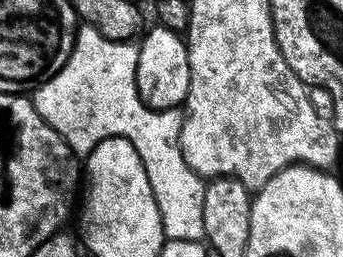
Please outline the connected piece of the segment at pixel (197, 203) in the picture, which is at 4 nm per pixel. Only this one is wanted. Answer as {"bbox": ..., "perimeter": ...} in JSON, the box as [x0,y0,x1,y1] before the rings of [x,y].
{"bbox":[33,25,206,240],"perimeter":[[[85,25],[79,26],[78,36],[72,49],[72,57],[50,79],[45,80],[33,92],[34,108],[44,117],[48,125],[52,125],[75,156],[90,155],[92,149],[107,140],[108,137],[122,136],[140,155],[149,184],[152,185],[157,207],[161,211],[162,228],[167,239],[196,240],[204,238],[204,193],[206,181],[184,161],[183,151],[179,147],[179,135],[182,132],[183,112],[177,108],[156,111],[146,105],[136,87],[136,65],[138,64],[138,49],[133,42],[112,41],[96,29]]]}

